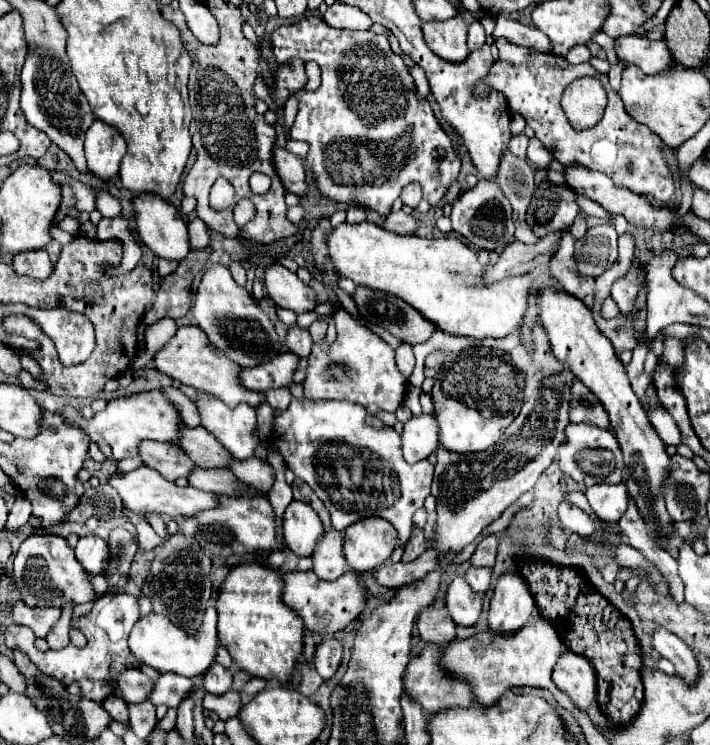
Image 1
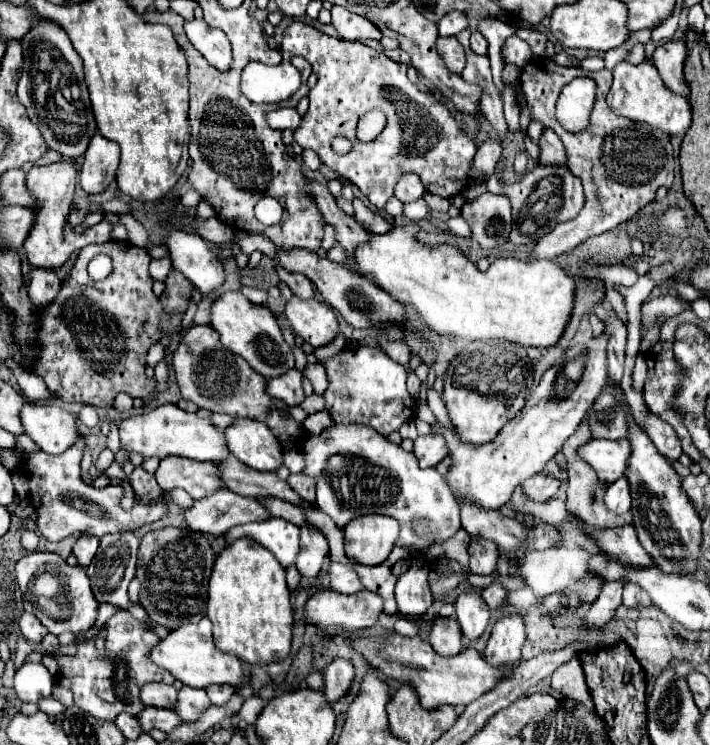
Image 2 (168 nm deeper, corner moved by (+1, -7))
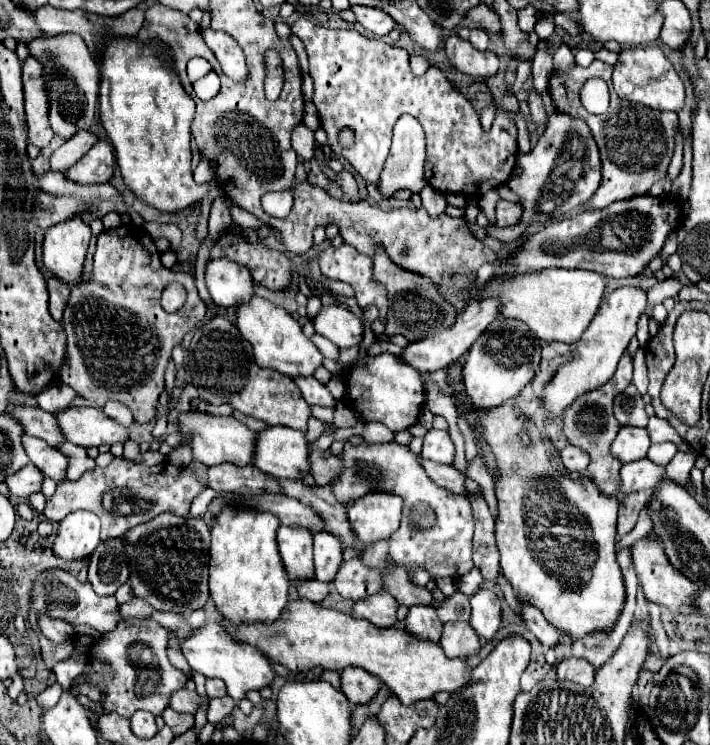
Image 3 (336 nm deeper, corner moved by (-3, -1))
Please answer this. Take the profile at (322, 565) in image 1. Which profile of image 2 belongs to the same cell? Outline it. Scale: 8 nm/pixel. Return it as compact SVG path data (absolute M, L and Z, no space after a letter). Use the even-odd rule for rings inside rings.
M340 563L330 565L330 585L332 585L332 591L344 593L344 595L352 595L352 593L358 593L364 589L356 571L346 565L340 565Z

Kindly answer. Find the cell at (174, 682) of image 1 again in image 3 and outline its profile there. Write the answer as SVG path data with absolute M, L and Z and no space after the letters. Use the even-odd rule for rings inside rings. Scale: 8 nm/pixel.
M228 697L210 699L210 705L208 705L208 723L220 725L222 719L232 713L232 709L234 709L234 703L232 703L232 699L228 699Z

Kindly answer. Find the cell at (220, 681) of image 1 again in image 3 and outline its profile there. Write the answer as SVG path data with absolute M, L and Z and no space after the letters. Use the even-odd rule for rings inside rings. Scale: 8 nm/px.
M208 679L206 681L206 691L208 691L208 697L224 697L226 695L224 681L222 679Z

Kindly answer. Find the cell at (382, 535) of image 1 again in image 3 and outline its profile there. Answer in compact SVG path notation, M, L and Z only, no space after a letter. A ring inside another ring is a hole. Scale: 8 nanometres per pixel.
M372 493L348 507L350 527L358 541L374 545L390 539L400 525L402 503L396 495Z

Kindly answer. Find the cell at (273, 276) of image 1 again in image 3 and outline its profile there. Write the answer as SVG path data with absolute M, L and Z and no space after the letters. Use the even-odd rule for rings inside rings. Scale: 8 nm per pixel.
M322 305L318 315L312 317L312 323L318 335L330 339L338 347L352 347L362 341L362 323L342 305Z

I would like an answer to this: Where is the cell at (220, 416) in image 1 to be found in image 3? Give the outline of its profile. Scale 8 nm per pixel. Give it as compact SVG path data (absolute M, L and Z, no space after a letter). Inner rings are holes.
M268 425L256 437L252 465L272 477L300 479L308 473L308 441L306 437L282 425Z

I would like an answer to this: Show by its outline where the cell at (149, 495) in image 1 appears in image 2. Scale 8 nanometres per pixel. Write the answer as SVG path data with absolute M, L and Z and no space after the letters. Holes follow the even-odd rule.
M228 489L216 491L212 497L200 499L192 509L184 511L188 527L204 535L226 535L228 529L252 521L272 517L258 499L240 497Z

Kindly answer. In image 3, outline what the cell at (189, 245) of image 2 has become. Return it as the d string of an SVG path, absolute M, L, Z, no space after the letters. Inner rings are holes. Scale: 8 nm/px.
M226 257L208 261L204 279L212 301L220 307L236 307L254 295L250 271Z

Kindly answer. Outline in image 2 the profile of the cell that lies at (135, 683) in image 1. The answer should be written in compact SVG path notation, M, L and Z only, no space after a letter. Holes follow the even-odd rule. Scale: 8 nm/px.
M148 683L140 691L140 701L148 707L164 707L172 709L176 705L176 689L172 685L162 685L162 683Z

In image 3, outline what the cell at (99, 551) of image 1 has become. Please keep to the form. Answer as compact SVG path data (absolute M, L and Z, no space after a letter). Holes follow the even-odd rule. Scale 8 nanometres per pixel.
M90 511L68 515L54 541L54 553L64 559L86 559L100 543L100 519Z

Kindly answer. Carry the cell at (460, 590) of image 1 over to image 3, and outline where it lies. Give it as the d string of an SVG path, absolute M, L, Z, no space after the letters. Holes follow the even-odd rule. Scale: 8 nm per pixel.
M478 589L470 597L470 605L472 605L472 615L470 615L472 629L478 633L480 639L484 641L492 639L500 627L500 613L502 613L498 595L490 589Z

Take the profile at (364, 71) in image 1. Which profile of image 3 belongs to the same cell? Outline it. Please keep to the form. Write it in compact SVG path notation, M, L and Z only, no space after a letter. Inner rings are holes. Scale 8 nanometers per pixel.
M308 19L292 23L292 33L300 37L308 51L310 77L314 81L312 101L318 109L320 125L328 133L332 155L342 155L360 173L366 185L378 187L394 121L404 113L416 117L424 127L426 181L434 189L464 197L482 197L488 193L486 189L510 179L518 153L516 125L506 115L498 115L492 123L492 131L482 131L480 117L470 101L454 89L438 67L430 67L422 77L416 77L410 71L410 55L404 49L368 39L358 31L318 27ZM342 127L350 127L356 133L352 149L338 149L336 135Z

